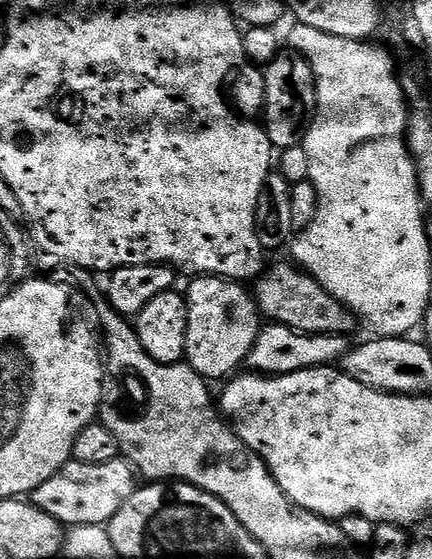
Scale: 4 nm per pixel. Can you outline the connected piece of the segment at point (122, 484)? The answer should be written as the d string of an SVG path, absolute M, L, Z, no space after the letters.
M125 458L112 462L103 462L101 466L88 466L88 462L71 459L48 482L44 482L32 493L32 502L44 514L52 514L64 526L109 525L110 519L117 514L132 498L132 494L140 487L139 477L133 464Z

